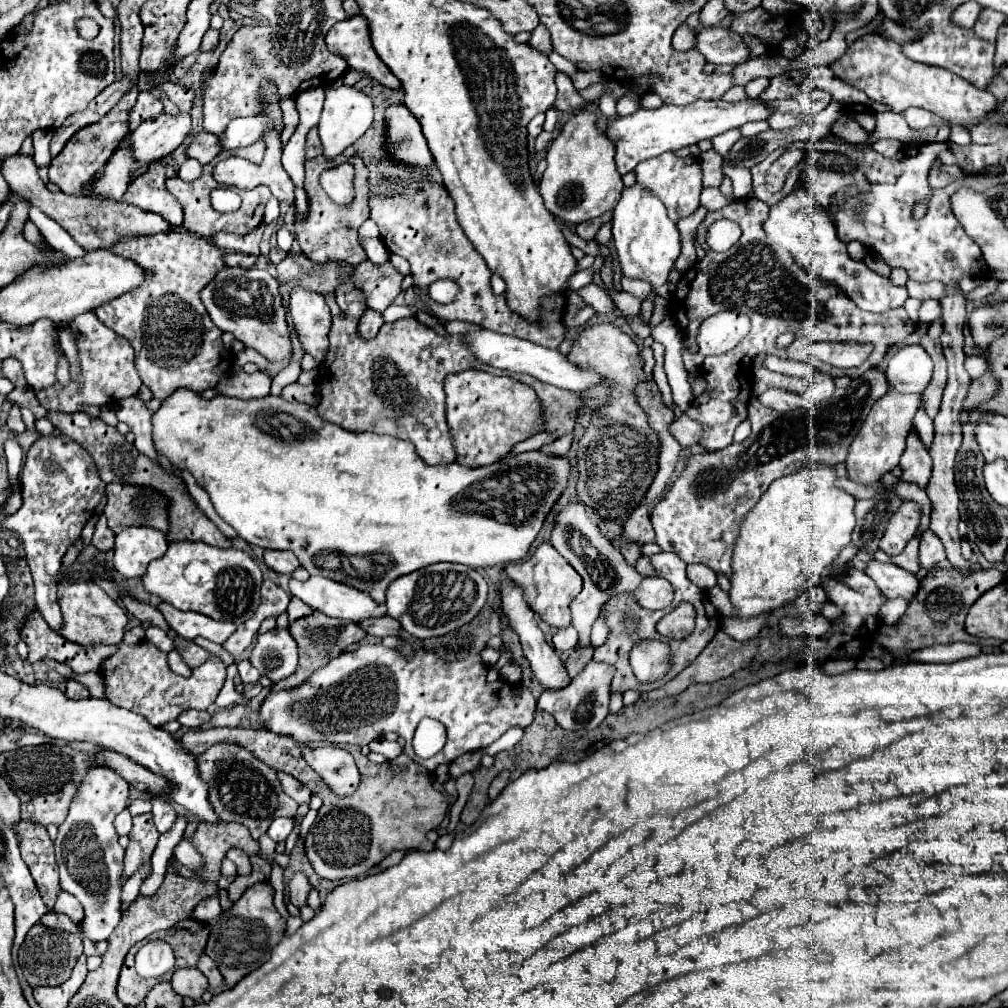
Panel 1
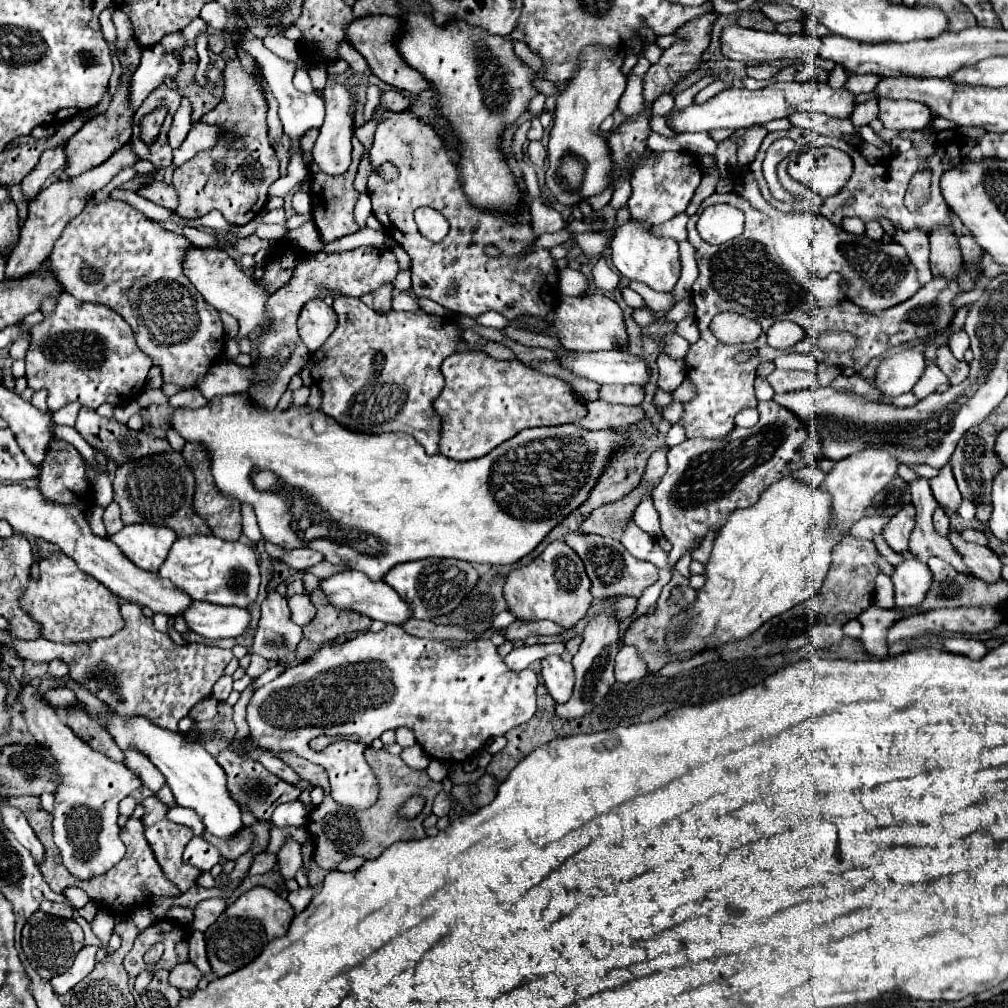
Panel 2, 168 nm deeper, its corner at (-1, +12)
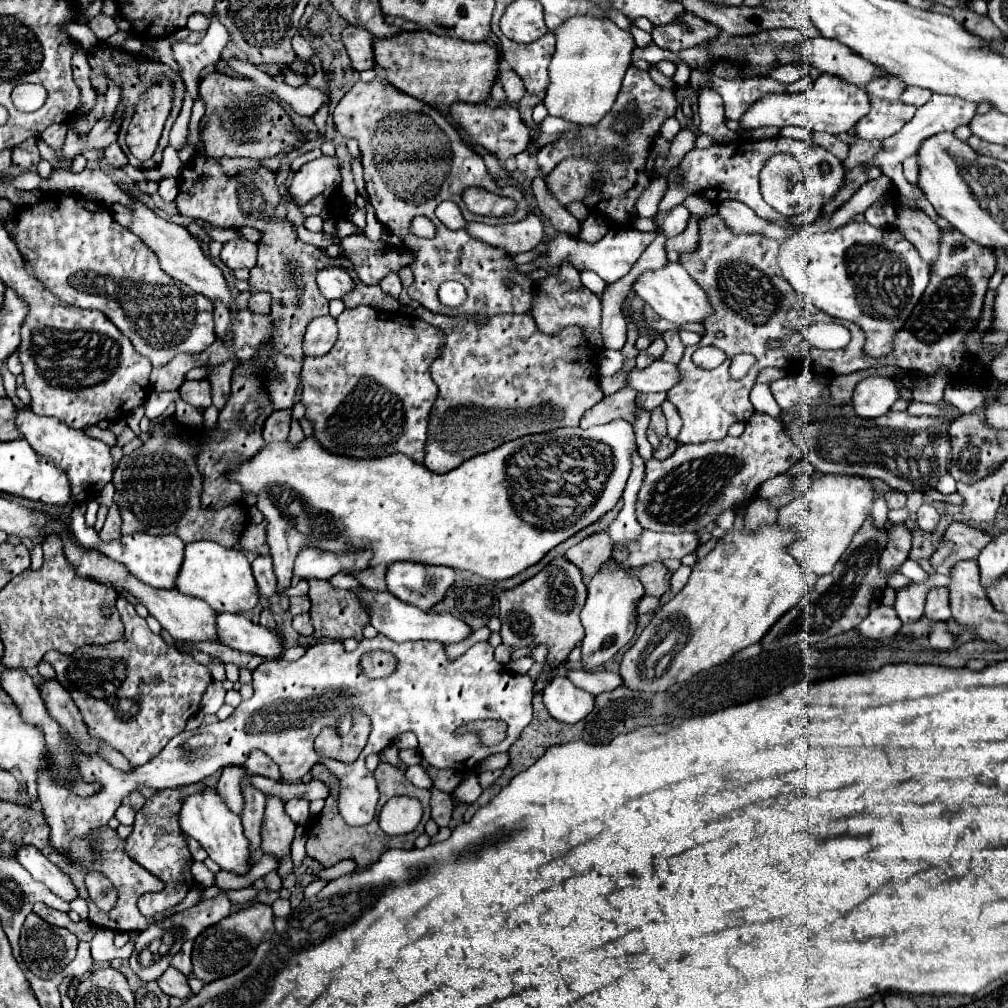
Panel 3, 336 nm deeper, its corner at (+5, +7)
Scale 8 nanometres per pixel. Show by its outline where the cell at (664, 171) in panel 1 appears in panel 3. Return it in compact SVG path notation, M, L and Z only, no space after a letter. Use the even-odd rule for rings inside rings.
M677 205L669 211L659 211L653 221L657 225L657 229L665 235L665 237L673 237L673 235L679 235L685 225L687 225L687 219L689 219L689 211L685 205Z

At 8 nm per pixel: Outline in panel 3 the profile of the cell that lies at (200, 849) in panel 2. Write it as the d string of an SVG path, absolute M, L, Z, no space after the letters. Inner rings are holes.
M193 861L193 865L191 865L191 873L193 873L195 881L201 883L203 887L211 887L211 885L213 885L213 873L211 873L203 863Z

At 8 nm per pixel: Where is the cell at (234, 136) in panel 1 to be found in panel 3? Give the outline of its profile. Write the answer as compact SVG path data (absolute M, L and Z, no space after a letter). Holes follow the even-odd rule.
M165 177L161 183L159 183L159 195L163 201L175 201L177 197L177 179L175 177Z

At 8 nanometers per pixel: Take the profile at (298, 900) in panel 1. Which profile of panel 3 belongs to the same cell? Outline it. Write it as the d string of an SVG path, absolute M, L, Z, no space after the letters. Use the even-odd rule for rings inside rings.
M267 797L265 819L261 829L263 853L269 853L279 861L283 861L291 851L293 835L295 835L295 823L283 811L283 801L277 797Z

